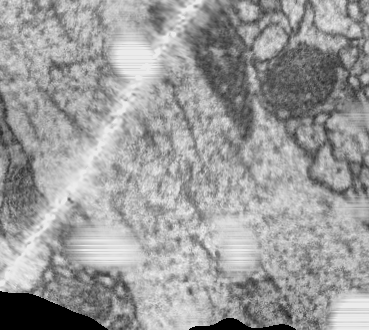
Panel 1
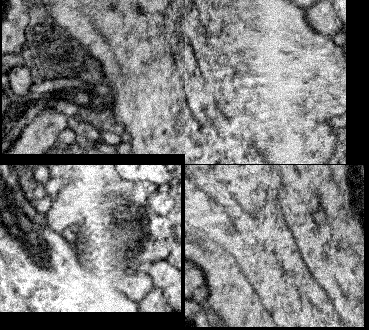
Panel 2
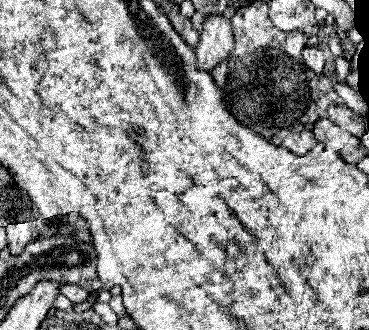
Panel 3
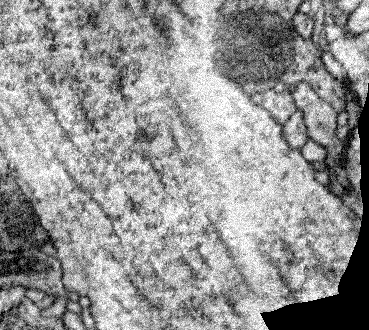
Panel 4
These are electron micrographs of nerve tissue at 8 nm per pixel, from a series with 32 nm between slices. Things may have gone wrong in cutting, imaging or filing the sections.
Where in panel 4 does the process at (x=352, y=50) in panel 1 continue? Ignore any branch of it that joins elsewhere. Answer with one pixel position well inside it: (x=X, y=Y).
(x=305, y=24)

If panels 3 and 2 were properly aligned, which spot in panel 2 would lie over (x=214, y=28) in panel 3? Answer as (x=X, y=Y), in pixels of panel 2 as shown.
(x=69, y=193)

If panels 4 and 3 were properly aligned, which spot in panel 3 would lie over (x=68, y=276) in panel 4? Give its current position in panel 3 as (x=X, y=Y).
(x=100, y=266)

